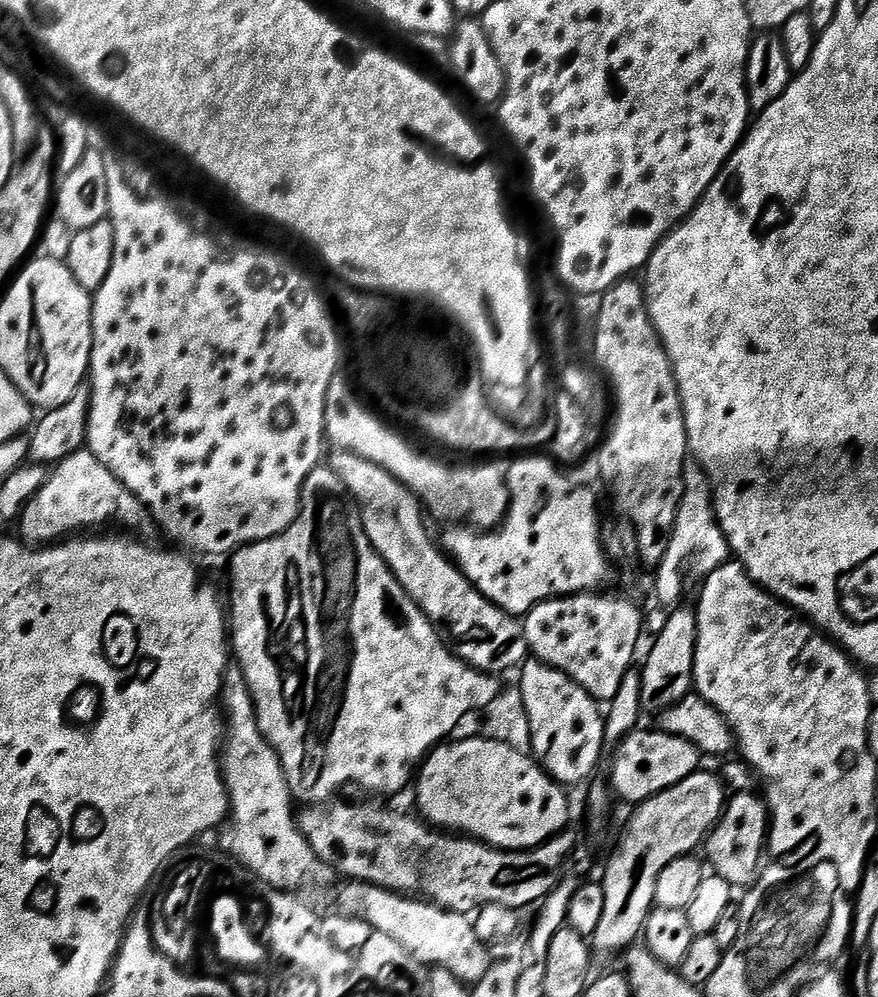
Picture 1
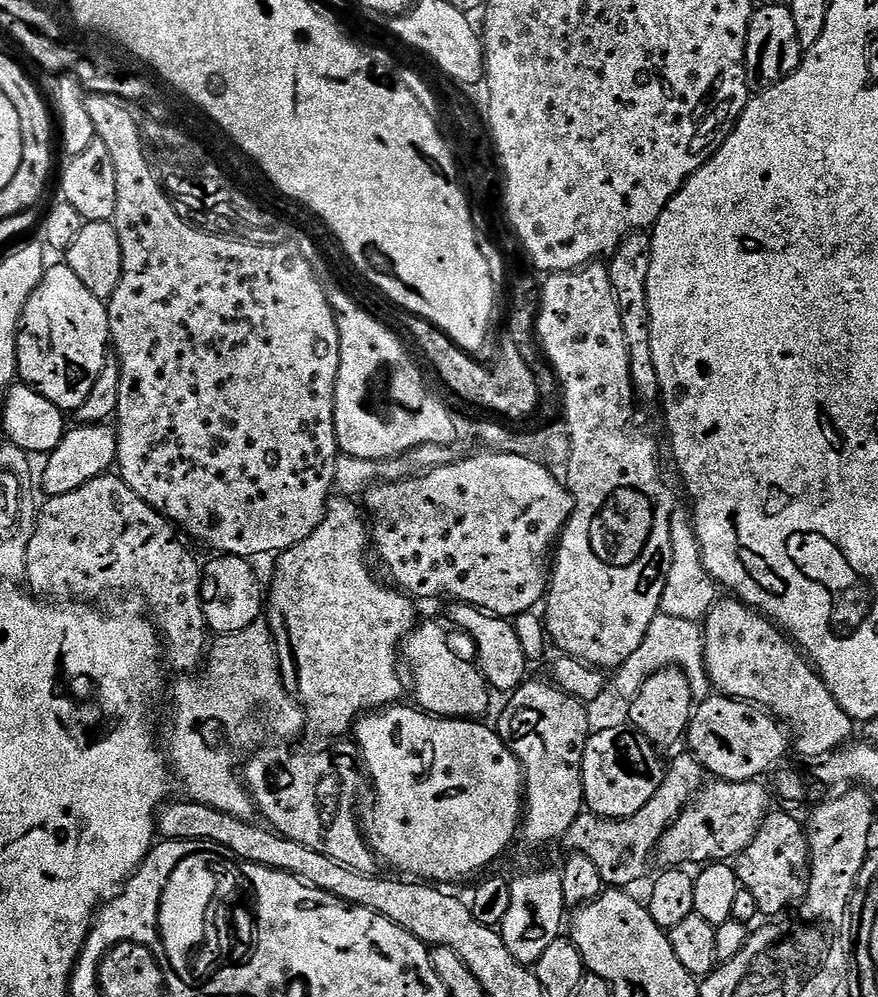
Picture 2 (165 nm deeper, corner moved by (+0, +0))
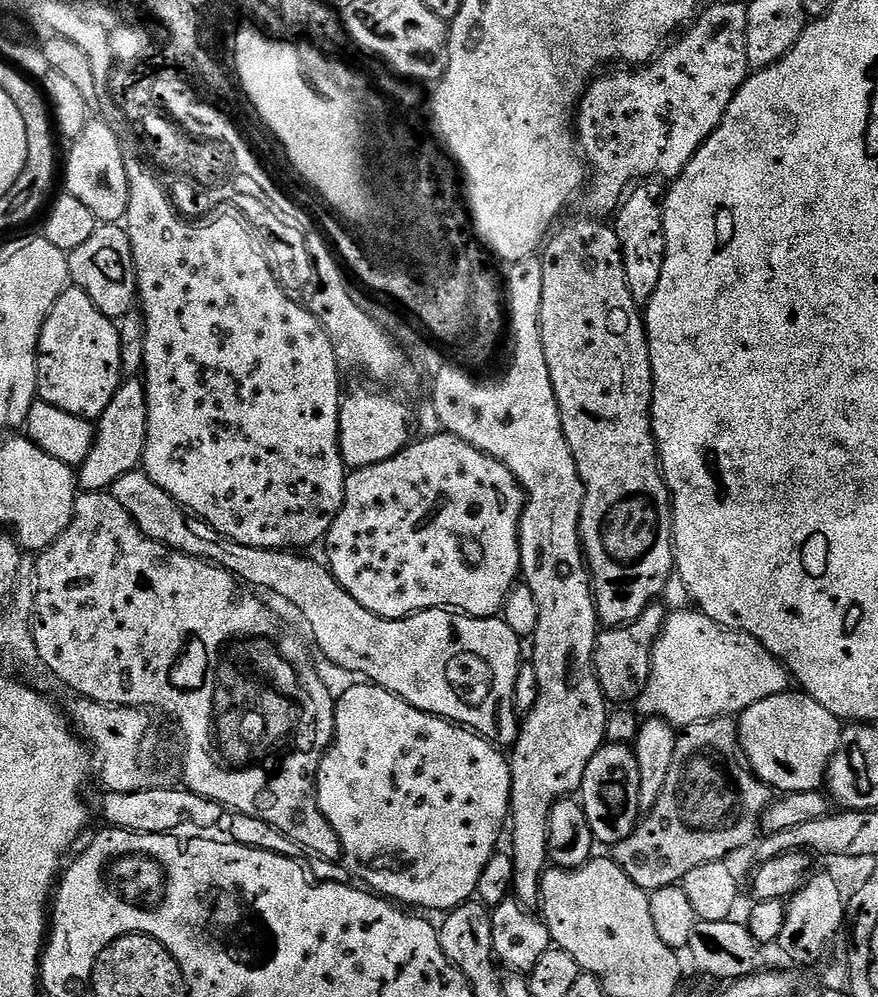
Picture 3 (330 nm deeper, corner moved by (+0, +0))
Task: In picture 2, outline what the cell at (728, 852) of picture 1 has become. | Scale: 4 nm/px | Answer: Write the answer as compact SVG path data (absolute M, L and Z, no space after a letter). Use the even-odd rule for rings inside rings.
M769 811L754 842L750 842L750 846L740 853L734 867L741 888L754 894L754 902L758 902L760 907L759 915L764 918L779 917L776 915L786 911L791 904L799 905L808 892L810 853L805 825L801 821L799 824L788 812Z

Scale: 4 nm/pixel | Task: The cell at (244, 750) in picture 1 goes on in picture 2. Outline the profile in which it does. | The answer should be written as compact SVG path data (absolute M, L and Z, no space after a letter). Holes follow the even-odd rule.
M258 619L254 623L250 624L248 628L240 630L238 632L230 634L217 635L209 645L206 659L202 668L204 677L199 680L199 675L196 674L184 674L179 677L180 681L177 682L172 692L170 690L170 700L172 696L172 729L168 732L168 748L166 744L166 756L170 761L171 771L178 779L184 783L184 788L189 797L195 800L198 804L205 804L210 806L214 810L219 812L225 812L230 814L234 818L239 820L251 821L254 816L254 801L252 799L252 793L248 791L243 779L235 771L253 756L256 755L260 750L266 747L283 747L293 741L291 736L292 726L291 724L305 725L307 723L307 709L300 705L299 701L288 691L284 685L284 679L280 672L280 662L277 658L276 644L273 642L272 630L267 624L265 619Z

